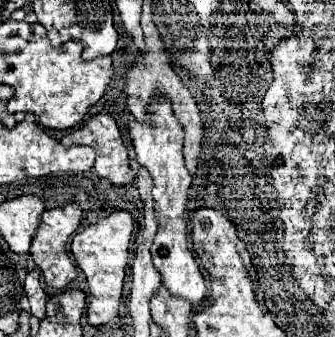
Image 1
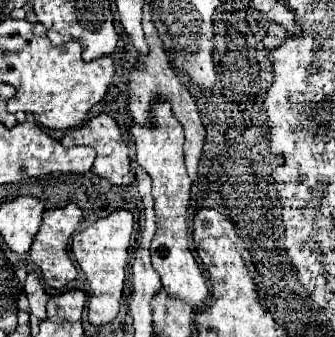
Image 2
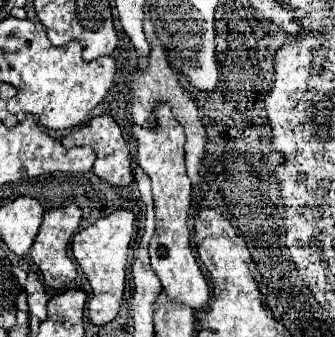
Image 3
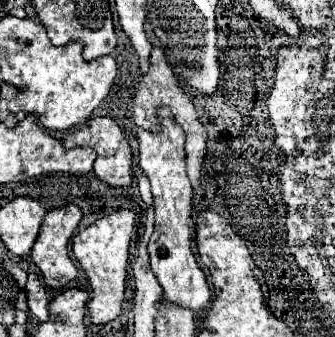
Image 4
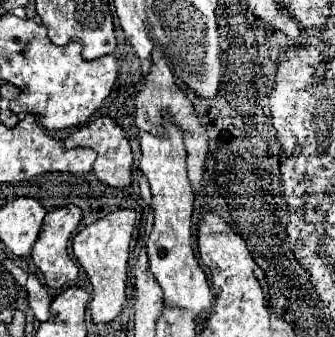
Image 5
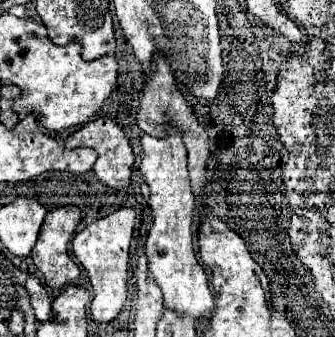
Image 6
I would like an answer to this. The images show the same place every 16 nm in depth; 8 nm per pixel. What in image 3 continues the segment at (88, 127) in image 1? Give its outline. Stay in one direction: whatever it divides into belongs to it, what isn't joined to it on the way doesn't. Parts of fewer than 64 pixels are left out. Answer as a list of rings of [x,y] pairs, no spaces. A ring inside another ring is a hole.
[[[98,116],[92,118],[88,124],[80,126],[74,134],[68,134],[62,144],[66,148],[72,146],[92,146],[96,150],[96,162],[94,162],[94,172],[98,178],[106,180],[112,186],[128,186],[132,182],[132,158],[130,158],[130,148],[128,142],[122,136],[120,126],[110,118],[110,116]]]

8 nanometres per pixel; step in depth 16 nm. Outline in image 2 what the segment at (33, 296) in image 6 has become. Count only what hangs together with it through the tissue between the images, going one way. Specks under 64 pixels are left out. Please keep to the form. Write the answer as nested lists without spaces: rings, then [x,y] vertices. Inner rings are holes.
[[[30,272],[26,278],[26,286],[24,286],[26,294],[28,294],[28,302],[30,302],[30,314],[36,316],[38,320],[46,320],[46,302],[50,300],[50,294],[44,290],[40,276],[36,272]]]

